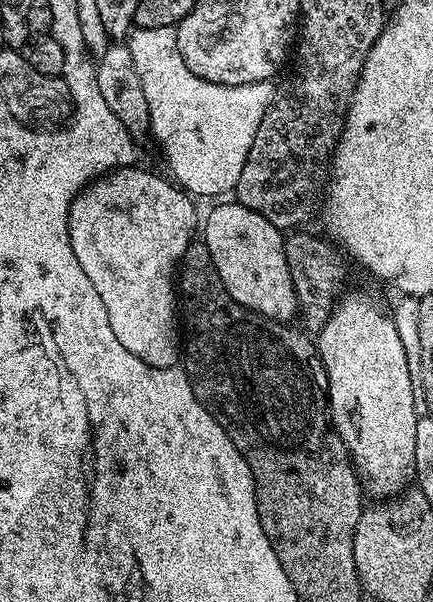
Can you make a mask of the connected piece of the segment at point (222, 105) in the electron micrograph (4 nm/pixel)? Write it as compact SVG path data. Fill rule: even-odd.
M173 27L144 29L144 81L148 81L147 97L152 97L152 110L148 112L150 133L151 136L156 136L156 141L164 152L171 180L196 199L220 199L231 194L238 183L238 175L242 175L242 167L246 167L246 155L250 155L254 135L258 135L258 123L262 123L274 99L276 85L272 81L219 85L194 75L194 71L186 67L182 51L178 51L178 39Z

